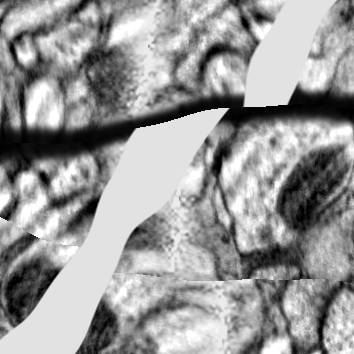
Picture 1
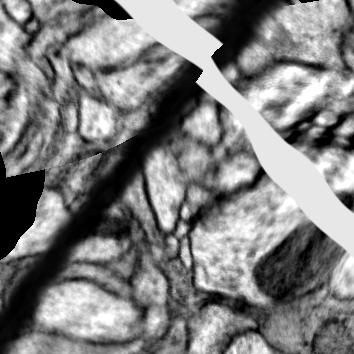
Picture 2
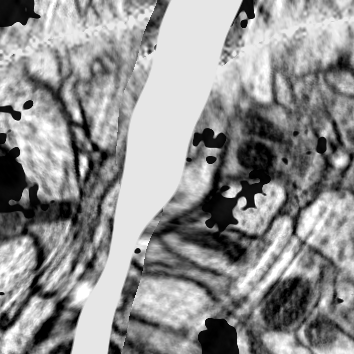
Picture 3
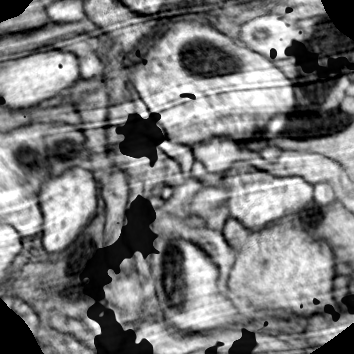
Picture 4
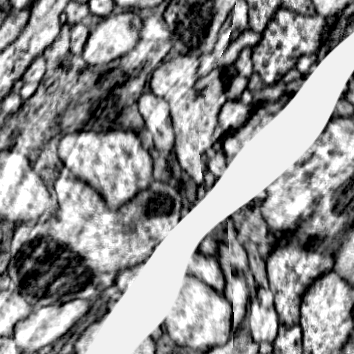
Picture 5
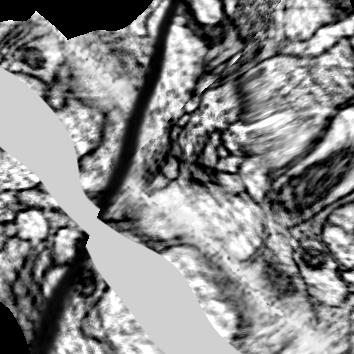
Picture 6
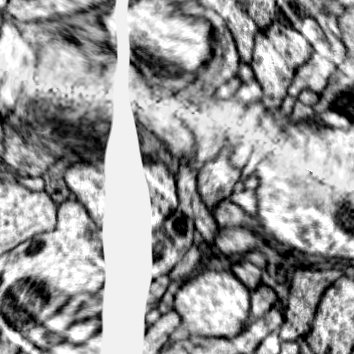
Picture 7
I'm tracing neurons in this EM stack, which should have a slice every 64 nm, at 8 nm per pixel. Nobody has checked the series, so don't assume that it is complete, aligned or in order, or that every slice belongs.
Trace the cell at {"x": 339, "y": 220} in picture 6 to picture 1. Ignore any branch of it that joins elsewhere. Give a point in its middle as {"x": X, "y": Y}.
{"x": 90, "y": 12}

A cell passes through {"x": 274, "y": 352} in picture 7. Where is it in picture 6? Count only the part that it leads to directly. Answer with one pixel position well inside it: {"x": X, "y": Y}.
{"x": 31, "y": 223}

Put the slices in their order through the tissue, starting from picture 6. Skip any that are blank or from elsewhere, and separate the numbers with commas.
6, 5, 1, 2, 3, 4, 7

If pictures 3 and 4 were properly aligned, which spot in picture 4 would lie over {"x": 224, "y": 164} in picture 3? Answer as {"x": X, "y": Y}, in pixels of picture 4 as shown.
{"x": 103, "y": 224}

